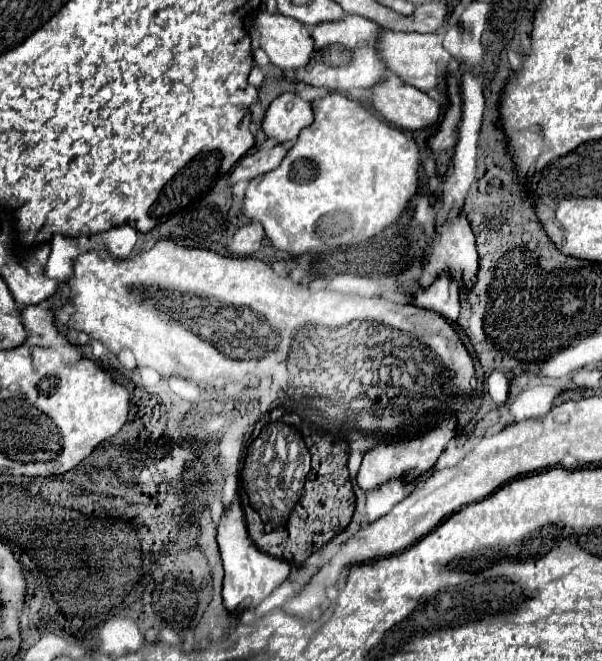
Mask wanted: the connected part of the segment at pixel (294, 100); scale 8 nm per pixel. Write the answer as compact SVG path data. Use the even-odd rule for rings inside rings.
M282 93L270 103L262 119L262 131L266 133L266 139L274 139L276 143L290 143L310 123L310 103L296 97L294 93Z

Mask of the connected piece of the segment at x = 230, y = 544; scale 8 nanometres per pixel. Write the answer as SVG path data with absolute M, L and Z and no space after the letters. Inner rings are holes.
M238 497L224 511L224 515L218 523L218 529L216 529L216 541L218 541L222 565L226 571L222 597L224 597L224 605L228 611L242 611L246 607L256 607L262 599L266 599L272 593L274 587L278 587L288 577L288 573L292 569L292 565L288 561L266 555L252 543L252 539L248 537L248 531L246 531L244 511L242 511Z

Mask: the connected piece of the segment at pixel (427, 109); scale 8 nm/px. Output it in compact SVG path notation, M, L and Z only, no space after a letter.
M388 75L384 77L378 85L372 87L372 107L390 123L394 123L396 127L402 127L402 129L408 129L408 131L416 131L416 129L422 129L422 127L430 127L434 125L438 119L440 119L440 103L434 101L432 97L428 97L424 91L412 87L412 85L406 85L404 81L400 81L400 77L396 75Z

